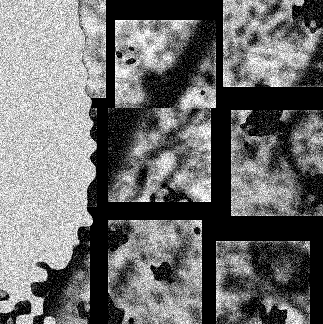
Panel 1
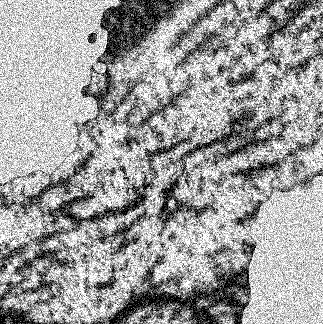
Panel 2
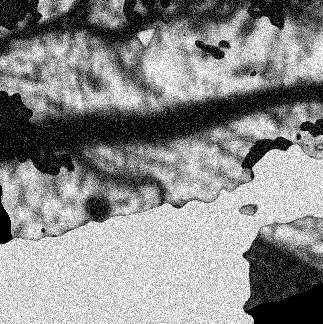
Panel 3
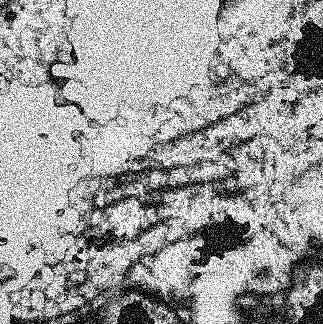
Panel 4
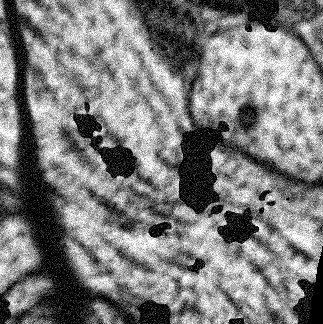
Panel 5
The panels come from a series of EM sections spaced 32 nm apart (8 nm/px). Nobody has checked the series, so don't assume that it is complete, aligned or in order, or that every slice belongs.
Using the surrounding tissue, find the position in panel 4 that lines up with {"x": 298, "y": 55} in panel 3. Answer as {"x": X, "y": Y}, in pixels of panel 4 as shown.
{"x": 300, "y": 226}

